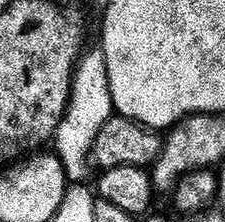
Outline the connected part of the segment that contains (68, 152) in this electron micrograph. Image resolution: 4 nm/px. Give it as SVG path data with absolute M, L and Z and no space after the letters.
M101 51L90 53L80 60L75 70L75 79L71 82L71 102L68 103L67 113L61 119L53 138L54 156L61 159L65 175L71 183L83 183L88 180L86 177L91 173L92 166L89 162L95 152L97 135L101 135L105 123L109 123L115 113L113 95L109 91L109 71L105 55Z

